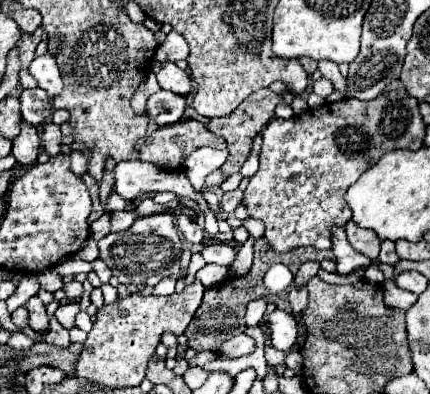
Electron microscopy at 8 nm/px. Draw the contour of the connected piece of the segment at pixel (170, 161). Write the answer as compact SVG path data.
M184 118L176 124L158 128L156 132L152 132L150 136L142 138L140 142L136 142L136 152L140 154L140 160L154 164L160 170L166 172L178 172L184 166L184 160L198 148L202 146L212 146L212 148L226 148L224 138L220 138L218 134L212 134L206 126L206 122L202 120L192 120L192 118Z

